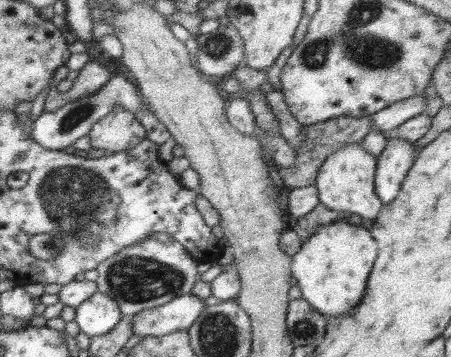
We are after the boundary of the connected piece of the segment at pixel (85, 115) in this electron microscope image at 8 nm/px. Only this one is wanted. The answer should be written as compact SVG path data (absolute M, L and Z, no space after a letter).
M115 73L101 89L87 95L87 97L75 99L64 104L61 108L56 108L53 112L43 112L33 122L31 129L28 130L29 135L33 137L33 140L49 150L63 150L75 143L77 139L88 136L91 127L96 122L99 122L103 116L113 112L115 106L121 106L121 108L125 108L127 112L131 112L133 115L141 112L141 110L150 110L149 105L139 94L135 85L127 78L127 75Z

